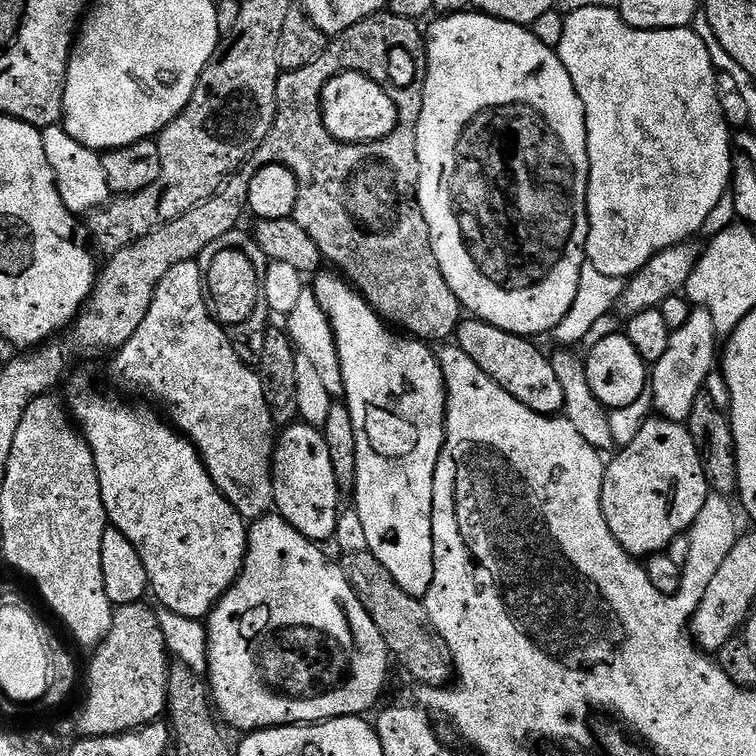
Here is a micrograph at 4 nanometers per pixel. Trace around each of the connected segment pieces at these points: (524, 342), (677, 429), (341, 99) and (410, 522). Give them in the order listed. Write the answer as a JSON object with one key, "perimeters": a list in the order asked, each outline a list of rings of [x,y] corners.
{"perimeters":[[[[464,318],[456,327],[454,344],[463,350],[466,358],[474,361],[474,366],[478,366],[482,374],[498,382],[498,386],[502,386],[506,394],[522,402],[522,406],[543,416],[559,416],[563,413],[562,385],[554,374],[549,357],[536,345],[539,343],[535,339],[507,332],[484,320]]],[[[663,418],[648,420],[639,425],[634,442],[621,447],[612,457],[612,461],[604,468],[602,482],[602,510],[606,522],[610,526],[610,534],[627,550],[631,556],[649,558],[656,553],[663,553],[678,537],[685,535],[696,523],[698,510],[706,502],[710,489],[698,450],[694,446],[694,438],[687,427],[675,424]]],[[[344,72],[332,78],[323,88],[320,109],[327,132],[344,144],[381,140],[397,126],[397,107],[387,89],[360,72]]],[[[324,270],[313,280],[316,281],[313,284],[311,281],[310,290],[326,314],[336,339],[344,383],[343,399],[354,422],[354,442],[358,454],[354,497],[356,516],[368,543],[365,544],[367,551],[372,552],[386,570],[390,570],[394,582],[398,582],[406,594],[422,598],[430,590],[430,582],[434,582],[434,474],[444,445],[444,419],[448,409],[448,393],[444,390],[440,361],[425,341],[401,334],[381,320],[380,315],[343,276]]]]}

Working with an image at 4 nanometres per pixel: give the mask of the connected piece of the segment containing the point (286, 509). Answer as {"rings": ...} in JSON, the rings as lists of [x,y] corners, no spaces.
{"rings":[[[289,424],[279,433],[272,450],[272,502],[275,511],[287,524],[294,526],[298,534],[313,542],[325,542],[336,532],[340,524],[340,499],[342,493],[334,478],[334,466],[330,462],[330,446],[326,446],[323,431],[309,424]]]}

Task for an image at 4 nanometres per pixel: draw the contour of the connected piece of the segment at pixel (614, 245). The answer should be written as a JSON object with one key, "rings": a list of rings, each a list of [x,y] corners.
{"rings":[[[586,6],[586,10],[574,10],[574,14],[564,17],[564,25],[566,30],[562,33],[562,42],[558,49],[560,53],[560,61],[566,70],[566,74],[570,74],[570,82],[572,83],[572,91],[578,94],[578,98],[582,98],[582,110],[586,118],[586,134],[588,135],[588,161],[590,162],[590,170],[588,171],[588,241],[584,247],[587,263],[594,266],[594,270],[600,271],[601,274],[607,276],[618,276],[621,278],[631,278],[642,266],[646,266],[646,262],[650,262],[650,258],[654,258],[662,250],[666,250],[675,244],[682,244],[693,239],[695,232],[699,233],[703,229],[706,218],[710,218],[710,213],[714,211],[714,206],[725,203],[726,197],[730,192],[732,183],[732,167],[734,159],[734,136],[728,127],[726,118],[722,114],[722,106],[718,106],[718,90],[716,89],[717,71],[711,64],[709,51],[706,50],[705,43],[702,42],[696,33],[692,32],[691,27],[675,28],[674,30],[638,30],[631,28],[624,21],[615,7],[599,8],[598,6]]]}

